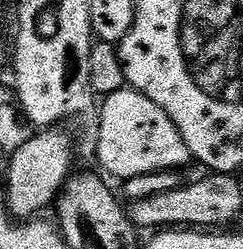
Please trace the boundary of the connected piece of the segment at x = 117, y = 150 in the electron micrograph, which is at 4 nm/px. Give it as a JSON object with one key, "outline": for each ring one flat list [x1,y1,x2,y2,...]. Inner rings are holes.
{"outline":[[122,89,113,95,104,96,99,107,99,122,96,124,96,162,101,162,100,170,106,176,114,175,118,181,139,177,143,173,156,171,177,171,191,163,191,156,179,129,147,97,132,89],[101,119,101,124,100,123],[109,174,109,175,108,175]]}

